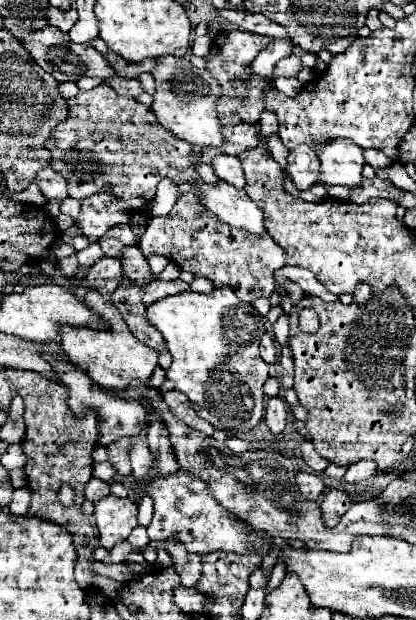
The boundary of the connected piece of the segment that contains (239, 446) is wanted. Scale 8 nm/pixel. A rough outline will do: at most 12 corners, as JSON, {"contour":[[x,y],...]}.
{"contour":[[237,437],[225,441],[226,447],[237,455],[245,451],[257,450]]}

